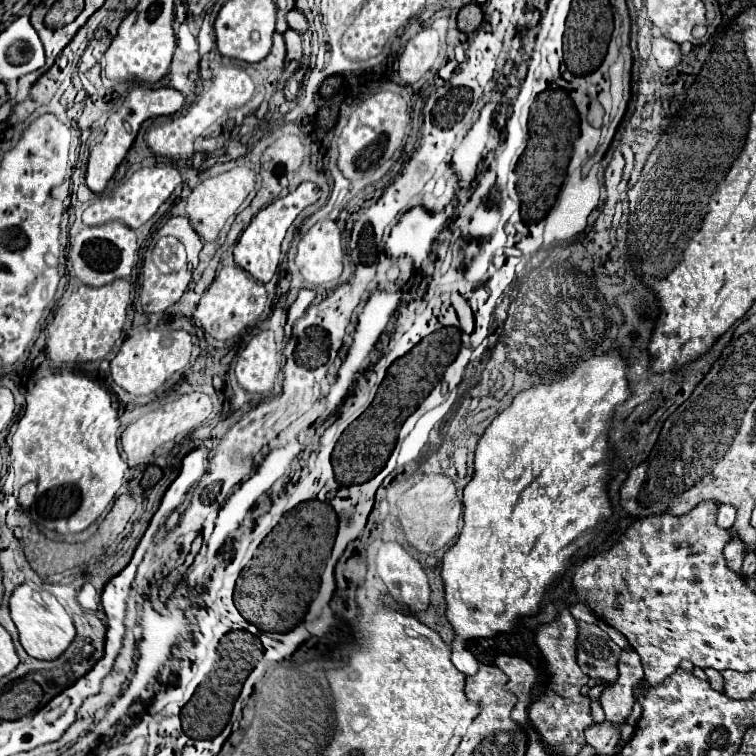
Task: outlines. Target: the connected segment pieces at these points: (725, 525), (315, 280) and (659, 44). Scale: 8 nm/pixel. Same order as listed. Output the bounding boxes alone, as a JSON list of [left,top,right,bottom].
[[717,503,737,529],[295,219,343,285],[651,37,681,71]]

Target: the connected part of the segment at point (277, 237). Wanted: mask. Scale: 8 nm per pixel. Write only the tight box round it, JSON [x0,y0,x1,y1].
[235,181,319,283]

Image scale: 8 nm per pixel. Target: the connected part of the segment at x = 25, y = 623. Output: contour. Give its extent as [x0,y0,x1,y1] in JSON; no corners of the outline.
[9,581,75,661]

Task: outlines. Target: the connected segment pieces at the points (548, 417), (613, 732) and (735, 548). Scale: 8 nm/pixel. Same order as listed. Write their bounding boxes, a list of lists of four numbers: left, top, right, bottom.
[[441,353,631,677],[585,721,621,755],[723,539,745,573]]

